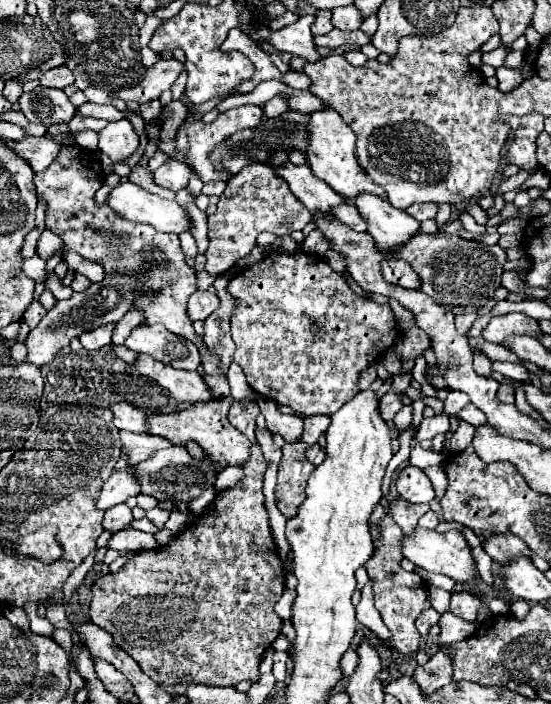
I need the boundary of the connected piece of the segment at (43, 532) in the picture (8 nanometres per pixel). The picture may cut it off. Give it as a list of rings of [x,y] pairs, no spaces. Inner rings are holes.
[[[42,525],[32,535],[16,537],[14,549],[20,555],[34,557],[42,563],[54,563],[62,559],[62,545],[56,539],[56,527],[54,525]]]

